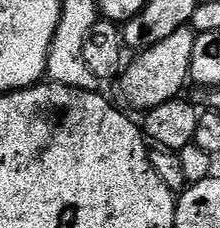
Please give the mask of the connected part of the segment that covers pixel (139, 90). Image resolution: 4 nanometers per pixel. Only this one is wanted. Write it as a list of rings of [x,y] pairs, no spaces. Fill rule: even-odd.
[[[187,28],[168,36],[168,40],[160,40],[152,48],[133,55],[134,59],[125,63],[116,86],[122,93],[122,98],[131,106],[129,109],[149,112],[155,110],[160,104],[171,102],[179,97],[182,89],[190,82],[190,69],[192,68],[192,44],[196,35]],[[134,109],[134,110],[133,110]]]

